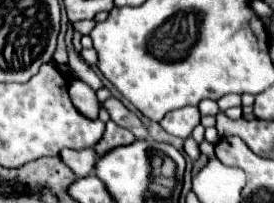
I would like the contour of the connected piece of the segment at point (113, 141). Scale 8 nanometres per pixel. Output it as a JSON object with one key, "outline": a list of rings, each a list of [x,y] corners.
{"outline":[[[109,121],[109,123],[107,123],[107,129],[105,129],[105,133],[103,133],[103,137],[101,137],[101,141],[99,141],[97,145],[93,145],[93,149],[95,149],[97,157],[101,157],[101,155],[105,155],[107,151],[115,149],[117,145],[129,145],[129,143],[133,143],[133,141],[135,141],[135,135],[133,135],[131,131],[121,129],[117,123]]]}

